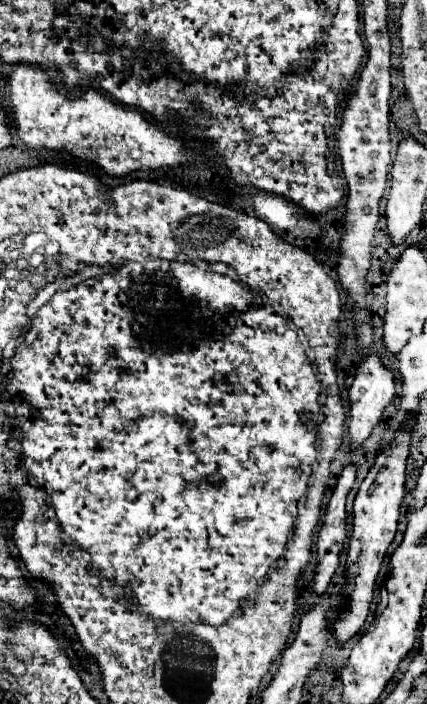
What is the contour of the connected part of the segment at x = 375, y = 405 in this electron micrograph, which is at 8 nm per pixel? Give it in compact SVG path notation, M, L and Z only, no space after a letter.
M370 352L362 362L356 366L356 376L350 386L350 424L348 424L348 436L352 446L362 446L364 440L370 436L374 424L380 420L382 410L396 398L396 378L394 374L384 366L378 352Z

